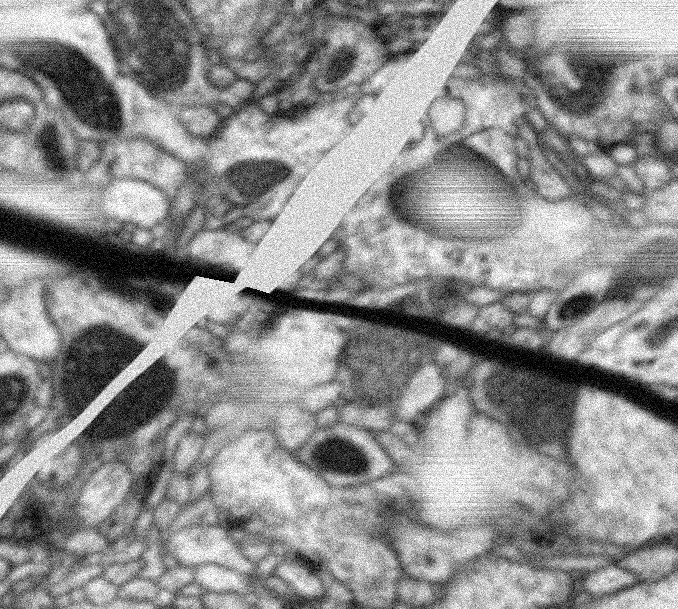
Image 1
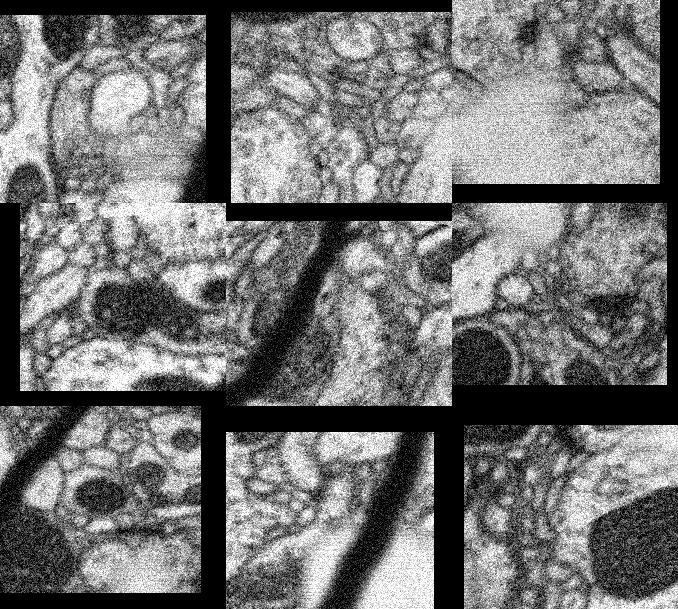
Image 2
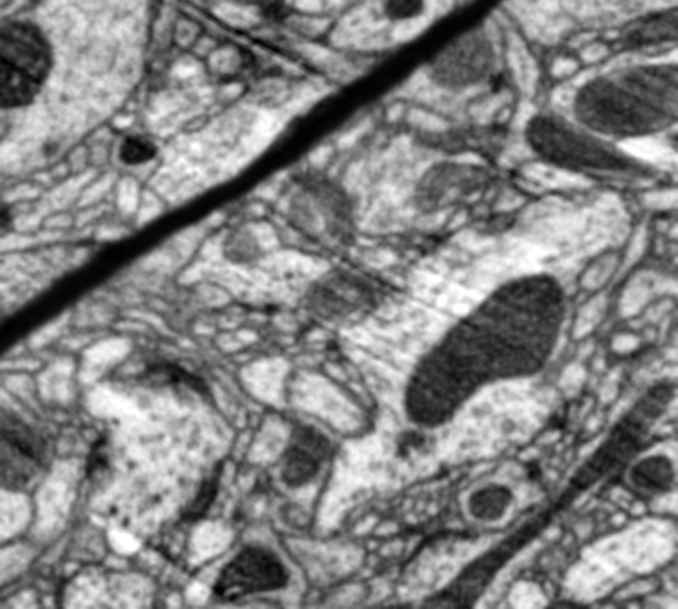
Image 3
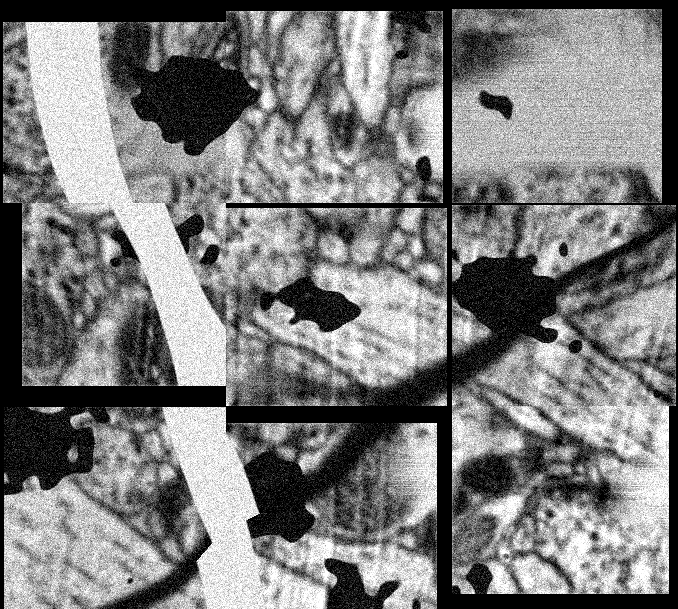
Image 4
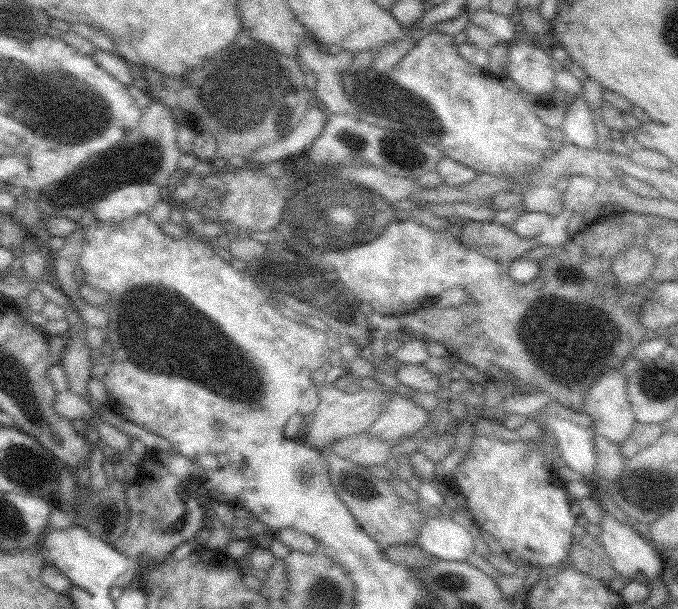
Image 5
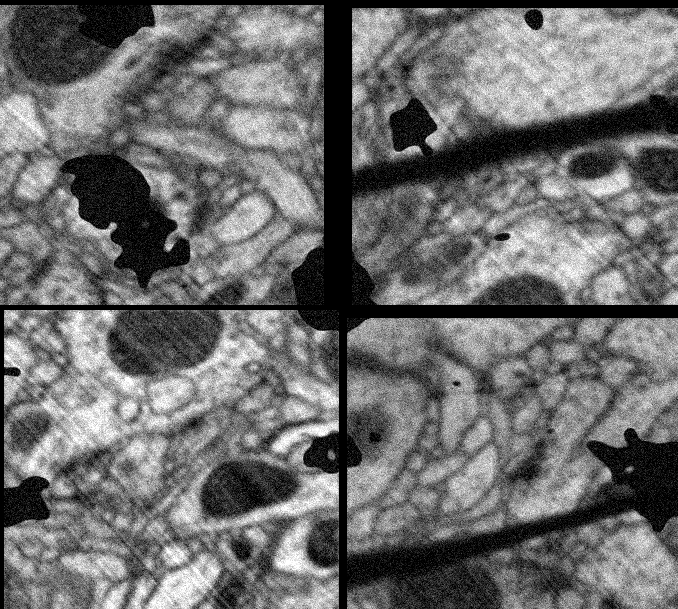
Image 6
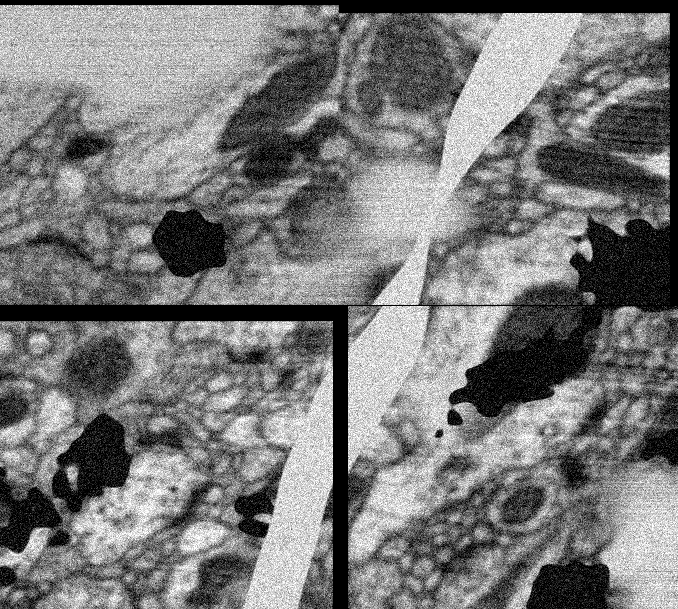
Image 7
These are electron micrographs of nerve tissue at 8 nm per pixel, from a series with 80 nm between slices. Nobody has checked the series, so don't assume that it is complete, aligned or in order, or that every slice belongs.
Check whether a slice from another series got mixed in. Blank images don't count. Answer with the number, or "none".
4

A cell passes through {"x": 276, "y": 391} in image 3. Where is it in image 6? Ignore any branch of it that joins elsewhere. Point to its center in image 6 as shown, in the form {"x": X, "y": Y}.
{"x": 286, "y": 131}

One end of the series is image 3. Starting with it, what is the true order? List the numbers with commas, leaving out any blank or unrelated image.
3, 7, 5, 2, 1, 6

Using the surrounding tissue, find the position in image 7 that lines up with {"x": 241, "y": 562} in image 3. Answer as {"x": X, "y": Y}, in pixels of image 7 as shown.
{"x": 226, "y": 555}

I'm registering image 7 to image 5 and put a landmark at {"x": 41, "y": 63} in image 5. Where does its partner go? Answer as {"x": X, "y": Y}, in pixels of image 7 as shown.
{"x": 656, "y": 91}

